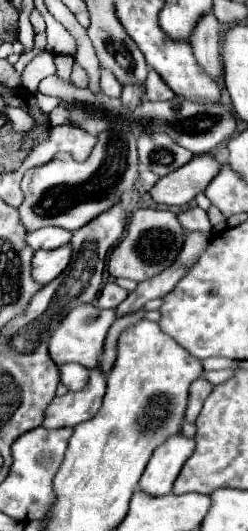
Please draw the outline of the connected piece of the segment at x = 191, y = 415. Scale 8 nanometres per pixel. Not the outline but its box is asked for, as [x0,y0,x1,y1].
[186,377,214,421]

